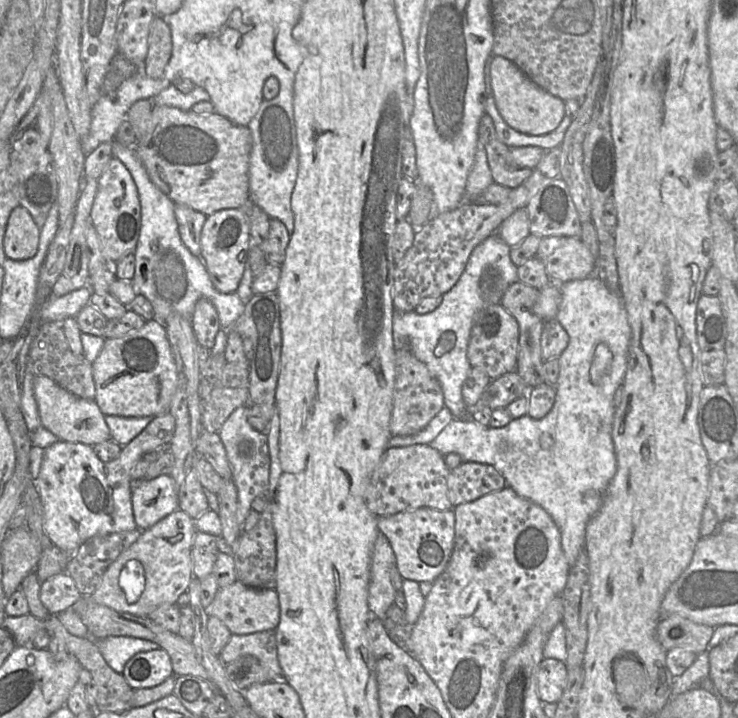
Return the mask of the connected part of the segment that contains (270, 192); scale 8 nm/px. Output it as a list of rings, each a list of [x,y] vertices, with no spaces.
[[[288,74],[279,83],[278,95],[271,100],[263,100],[258,112],[248,128],[252,135],[252,149],[249,167],[250,201],[260,207],[270,219],[280,220],[291,234],[294,230],[294,214],[291,196],[298,175],[299,152],[294,121],[295,74]]]

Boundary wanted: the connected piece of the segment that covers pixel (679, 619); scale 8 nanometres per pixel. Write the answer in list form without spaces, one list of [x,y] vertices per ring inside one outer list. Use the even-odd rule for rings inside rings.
[[[672,614],[660,619],[656,636],[666,651],[686,648],[698,655],[708,651],[714,629],[711,626],[695,623],[682,615]]]

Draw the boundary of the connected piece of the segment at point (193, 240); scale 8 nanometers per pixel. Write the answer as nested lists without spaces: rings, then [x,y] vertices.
[[[180,204],[175,205],[174,213],[181,240],[193,255],[201,258],[200,235],[207,216]]]

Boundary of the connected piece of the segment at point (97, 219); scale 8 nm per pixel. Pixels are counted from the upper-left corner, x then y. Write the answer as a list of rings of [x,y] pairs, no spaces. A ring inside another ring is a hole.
[[[115,157],[110,159],[98,178],[97,193],[92,203],[89,221],[97,232],[102,254],[109,263],[115,263],[134,252],[141,232],[139,196],[130,172]]]

